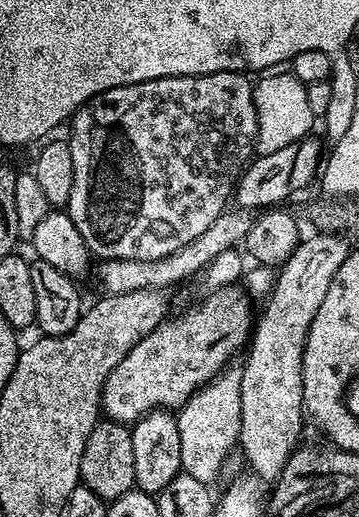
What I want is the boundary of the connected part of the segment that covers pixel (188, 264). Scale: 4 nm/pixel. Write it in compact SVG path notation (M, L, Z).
M226 208L200 236L195 236L195 240L191 240L191 244L183 244L183 248L179 248L179 252L171 252L171 256L163 256L159 260L106 258L97 270L97 278L101 281L102 291L108 295L131 293L139 289L165 290L191 277L192 274L198 275L212 264L221 252L240 247L244 243L247 232L251 232L253 227L254 217L254 211L248 208Z

